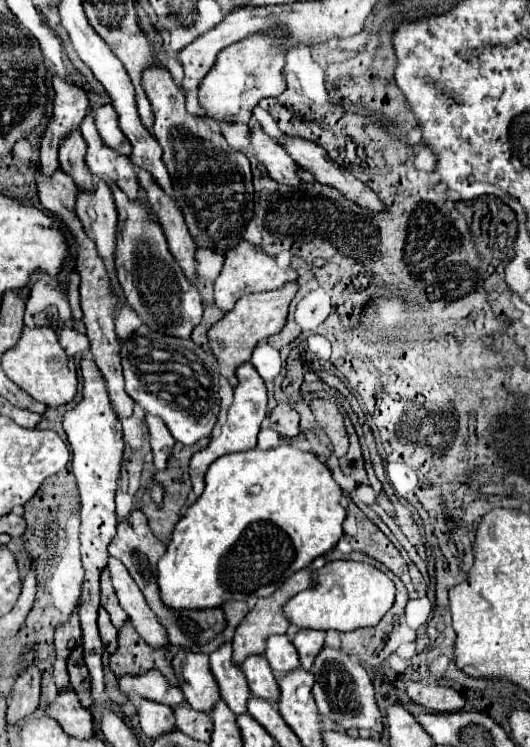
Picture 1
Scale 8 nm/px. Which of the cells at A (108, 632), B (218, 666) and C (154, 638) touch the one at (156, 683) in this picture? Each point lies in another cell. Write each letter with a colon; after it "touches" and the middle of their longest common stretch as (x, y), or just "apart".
A: apart
B: apart
C: apart

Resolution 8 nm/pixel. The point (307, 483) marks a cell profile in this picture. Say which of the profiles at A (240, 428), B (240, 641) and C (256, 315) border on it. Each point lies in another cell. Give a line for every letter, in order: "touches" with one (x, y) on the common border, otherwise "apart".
A: touches (217, 458)
B: touches (281, 583)
C: apart

